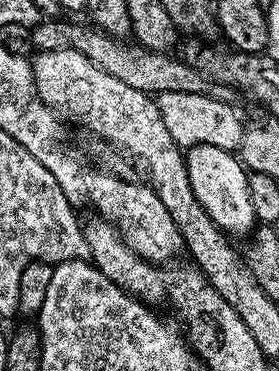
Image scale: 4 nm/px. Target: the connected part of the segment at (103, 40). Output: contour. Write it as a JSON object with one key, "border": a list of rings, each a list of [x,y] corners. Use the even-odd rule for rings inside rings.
{"border":[[[45,18],[42,19],[40,24],[33,25],[31,29],[31,35],[33,35],[34,49],[37,52],[51,51],[56,48],[66,48],[67,50],[77,50],[81,54],[85,54],[91,62],[95,62],[95,65],[101,67],[108,74],[114,75],[115,78],[122,79],[128,86],[133,86],[135,90],[143,91],[148,94],[160,94],[162,92],[174,92],[175,94],[199,94],[203,93],[204,96],[214,96],[219,98],[223,102],[233,104],[235,100],[234,89],[229,88],[225,84],[214,84],[212,80],[205,79],[205,73],[198,72],[192,64],[189,64],[185,59],[180,58],[178,55],[170,54],[168,51],[153,52],[150,48],[142,48],[140,46],[134,46],[129,42],[118,42],[116,39],[110,38],[105,35],[104,32],[98,30],[96,27],[90,26],[88,23],[76,24],[76,19],[65,18],[69,20],[53,20],[57,18]]]}

